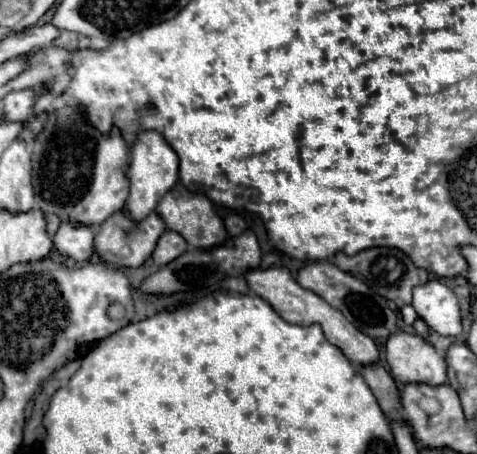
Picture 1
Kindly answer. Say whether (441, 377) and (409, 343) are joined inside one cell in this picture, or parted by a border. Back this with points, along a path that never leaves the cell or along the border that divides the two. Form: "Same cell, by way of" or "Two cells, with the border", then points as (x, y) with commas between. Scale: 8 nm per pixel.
Same cell, by way of (438, 373)

